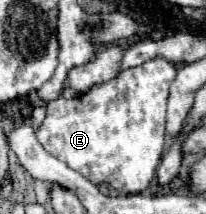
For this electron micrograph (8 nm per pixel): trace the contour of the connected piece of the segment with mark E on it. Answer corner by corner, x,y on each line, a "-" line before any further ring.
158,56
138,68
120,72
116,78
108,80
106,84
98,84
98,88
90,88
90,92
84,92
82,96
74,96
72,100
60,96
46,106
46,118
38,128
38,142
46,152
62,160
72,170
80,172
90,182
106,182
124,194
140,194
148,188
162,158
168,90
174,76
176,68

